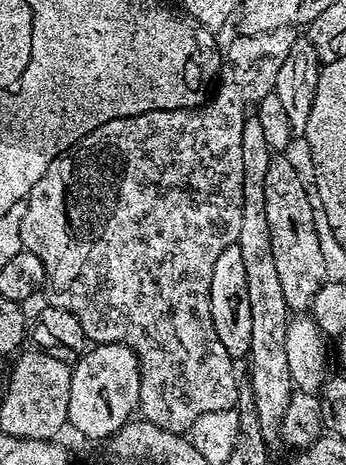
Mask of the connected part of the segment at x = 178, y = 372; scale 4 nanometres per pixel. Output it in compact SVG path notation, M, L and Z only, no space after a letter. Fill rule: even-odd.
M280 28L268 33L267 40L277 48L265 44L267 42L265 36L238 35L236 39L230 42L229 48L237 52L237 60L226 59L222 63L219 79L204 104L199 104L195 108L151 110L127 118L115 118L111 122L103 122L103 126L91 130L91 134L84 136L72 148L62 152L49 163L43 178L35 182L27 197L27 203L20 209L21 221L17 227L17 237L21 240L22 249L35 254L35 258L43 262L47 285L44 293L49 299L49 307L71 310L71 314L75 314L75 318L79 318L83 326L86 341L94 345L122 344L131 349L137 356L141 375L137 403L140 419L178 434L188 433L203 414L231 411L237 407L239 383L237 384L237 376L233 373L235 360L223 346L223 342L219 342L215 334L215 322L211 322L211 270L215 270L215 261L219 258L219 254L223 254L227 246L236 244L239 238L239 226L243 223L243 126L247 110L252 109L265 95L273 91L275 78L279 78L279 70L283 67L283 58L287 58L287 50L291 50L291 46L299 39L299 32L295 28ZM256 48L261 48L262 61L256 60L249 53Z

